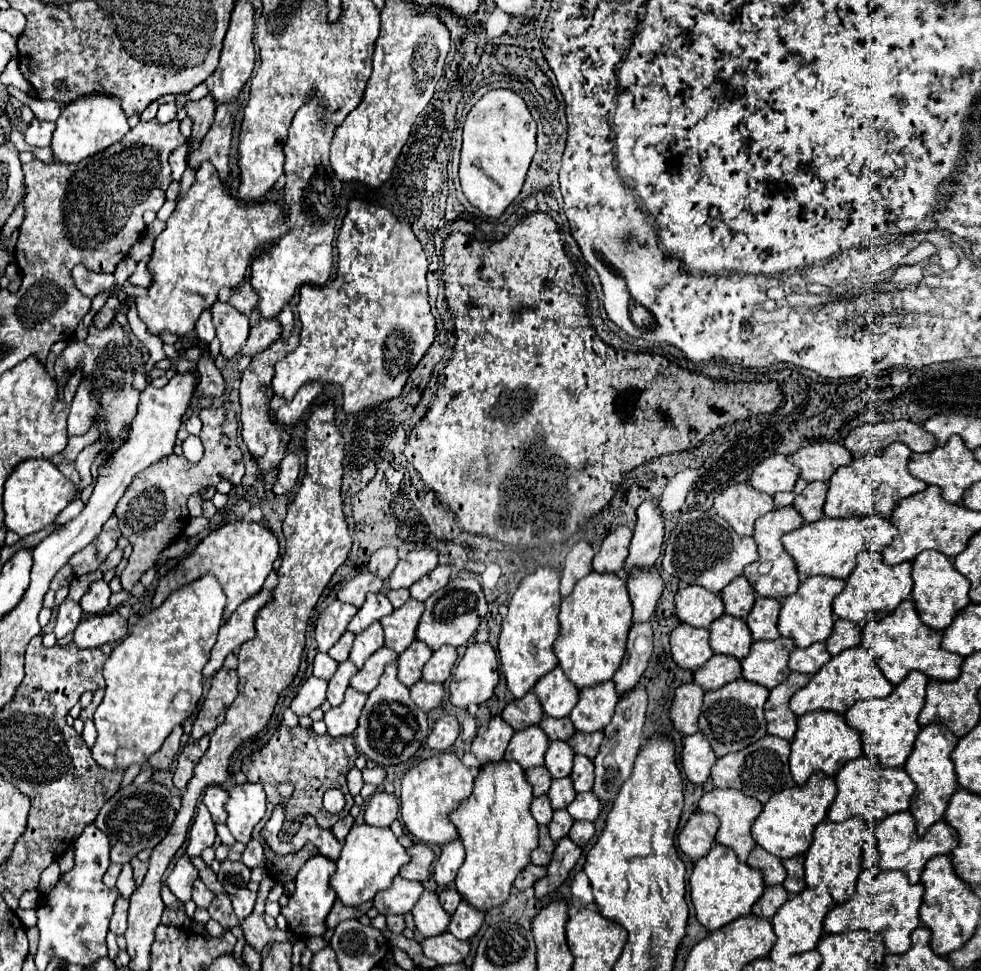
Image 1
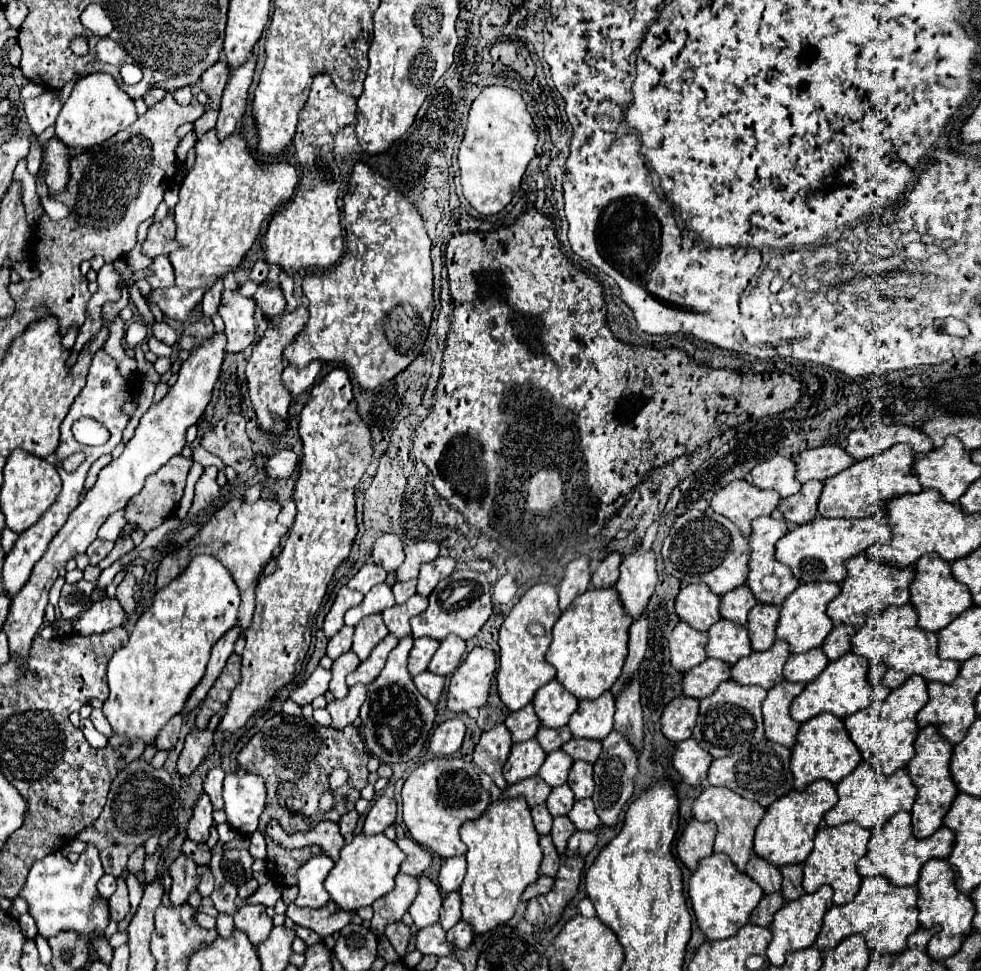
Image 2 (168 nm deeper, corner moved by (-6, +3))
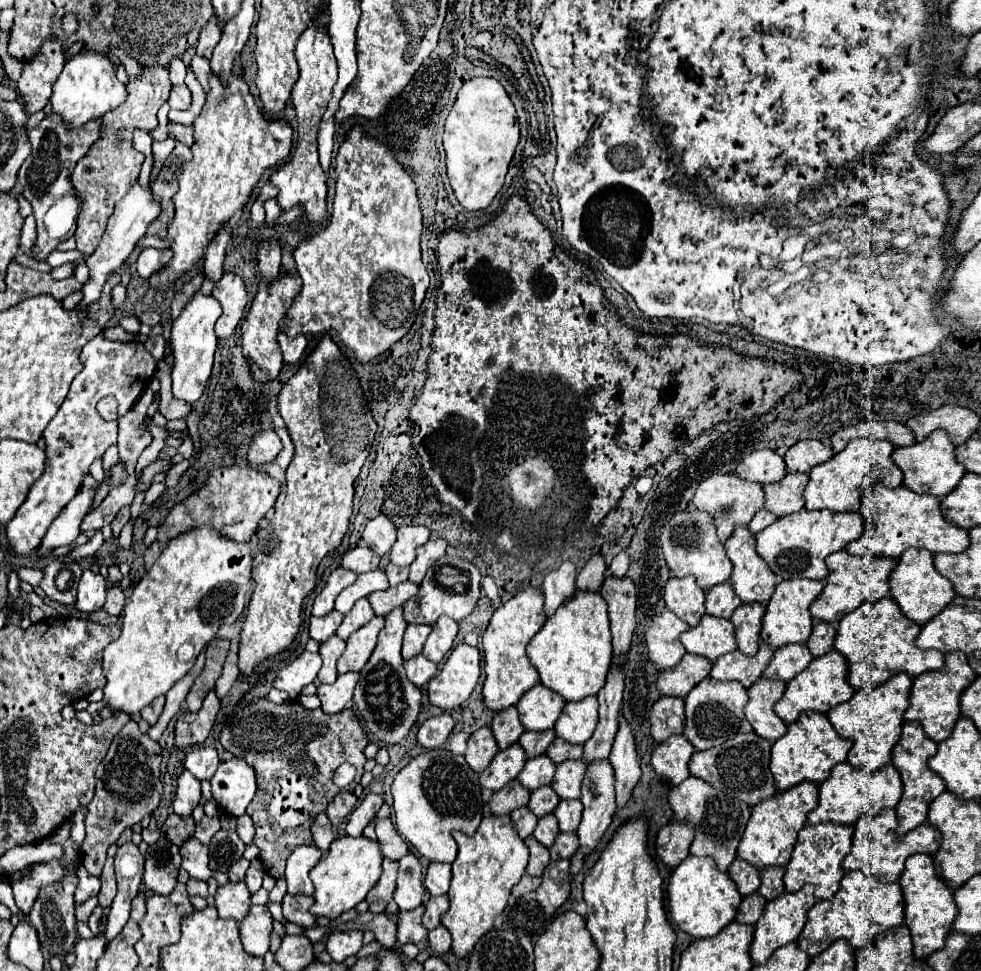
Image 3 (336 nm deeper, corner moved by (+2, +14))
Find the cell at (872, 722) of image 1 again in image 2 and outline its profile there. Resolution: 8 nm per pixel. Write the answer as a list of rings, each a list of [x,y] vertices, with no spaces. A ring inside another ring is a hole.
[[[913,675],[901,687],[893,689],[887,699],[871,703],[869,707],[845,717],[845,727],[853,743],[859,747],[862,759],[867,761],[875,771],[883,771],[883,775],[891,775],[913,759],[915,755],[913,743],[919,731],[915,715],[919,713],[919,709],[925,707],[927,701],[929,701],[927,681],[923,677]]]

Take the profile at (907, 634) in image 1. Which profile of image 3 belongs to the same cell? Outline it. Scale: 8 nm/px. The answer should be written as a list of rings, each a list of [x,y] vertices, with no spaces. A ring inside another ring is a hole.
[[[891,596],[881,598],[873,604],[863,604],[857,610],[845,614],[837,626],[833,648],[847,660],[849,684],[853,688],[859,688],[861,684],[877,686],[899,672],[907,672],[913,678],[929,670],[941,670],[945,658],[939,650],[921,650],[915,646],[919,630],[921,626],[905,618]]]

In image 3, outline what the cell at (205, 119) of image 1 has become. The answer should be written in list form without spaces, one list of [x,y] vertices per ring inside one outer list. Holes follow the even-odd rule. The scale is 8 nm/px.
[[[213,14],[213,18],[209,20],[209,26],[205,26],[205,30],[201,30],[201,38],[197,42],[197,54],[211,58],[211,52],[215,48],[215,44],[221,38],[221,22],[219,18]]]

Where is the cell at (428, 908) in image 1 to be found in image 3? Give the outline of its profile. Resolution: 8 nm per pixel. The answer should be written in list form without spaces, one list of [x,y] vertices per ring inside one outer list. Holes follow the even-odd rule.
[[[409,852],[399,860],[399,874],[397,874],[397,890],[393,900],[401,910],[413,910],[421,906],[425,888],[423,888],[423,874],[421,862]]]

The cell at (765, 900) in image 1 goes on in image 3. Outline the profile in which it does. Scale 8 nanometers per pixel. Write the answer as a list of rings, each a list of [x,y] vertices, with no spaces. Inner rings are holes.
[[[751,894],[751,896],[745,896],[737,908],[737,916],[735,916],[735,922],[741,922],[741,924],[755,924],[765,908],[767,900],[761,896],[761,894]]]

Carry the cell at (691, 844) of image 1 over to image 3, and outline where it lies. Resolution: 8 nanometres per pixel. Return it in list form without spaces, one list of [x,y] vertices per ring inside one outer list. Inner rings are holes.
[[[673,820],[665,828],[659,830],[655,838],[655,854],[657,858],[669,866],[675,868],[689,856],[689,846],[693,842],[693,826],[683,826],[681,822]]]

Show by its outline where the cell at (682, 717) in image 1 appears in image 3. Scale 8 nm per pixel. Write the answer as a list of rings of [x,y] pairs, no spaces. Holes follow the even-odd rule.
[[[659,698],[651,708],[651,738],[655,742],[667,740],[671,734],[681,734],[685,714],[681,698]]]

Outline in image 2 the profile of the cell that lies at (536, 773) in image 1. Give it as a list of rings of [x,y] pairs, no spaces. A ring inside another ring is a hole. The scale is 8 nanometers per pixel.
[[[537,775],[535,777],[527,777],[525,781],[519,781],[517,785],[509,785],[505,789],[505,795],[507,797],[517,797],[517,795],[525,795],[529,807],[533,805],[539,805],[539,803],[545,803],[547,797],[551,793],[551,787],[545,785]]]

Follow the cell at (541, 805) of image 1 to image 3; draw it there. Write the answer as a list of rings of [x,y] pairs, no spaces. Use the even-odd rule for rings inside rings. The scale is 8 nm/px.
[[[519,808],[519,810],[513,810],[511,814],[513,818],[513,826],[517,830],[517,836],[519,838],[529,838],[537,826],[537,818],[533,814],[529,814],[529,808]]]

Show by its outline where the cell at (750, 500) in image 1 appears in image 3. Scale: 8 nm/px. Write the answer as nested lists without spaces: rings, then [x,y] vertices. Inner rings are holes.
[[[713,474],[713,476],[709,476],[707,480],[703,480],[697,486],[695,496],[691,500],[691,504],[697,510],[709,512],[713,516],[713,524],[717,526],[717,536],[721,542],[725,542],[737,526],[749,524],[751,518],[755,516],[755,512],[759,512],[763,508],[763,502],[765,502],[763,486],[755,484],[755,482],[745,482],[735,474]]]

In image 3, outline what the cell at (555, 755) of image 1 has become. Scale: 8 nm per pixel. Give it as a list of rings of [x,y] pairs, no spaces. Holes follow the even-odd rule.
[[[543,754],[525,762],[525,768],[519,772],[517,782],[527,790],[537,790],[541,786],[551,784],[553,774],[555,774],[555,764]]]

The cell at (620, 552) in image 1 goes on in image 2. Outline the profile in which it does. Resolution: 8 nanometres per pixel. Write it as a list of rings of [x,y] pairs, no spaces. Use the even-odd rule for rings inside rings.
[[[613,551],[609,553],[593,571],[593,579],[591,585],[593,587],[607,587],[607,585],[615,585],[617,577],[619,577],[619,565],[623,561],[623,555]]]

